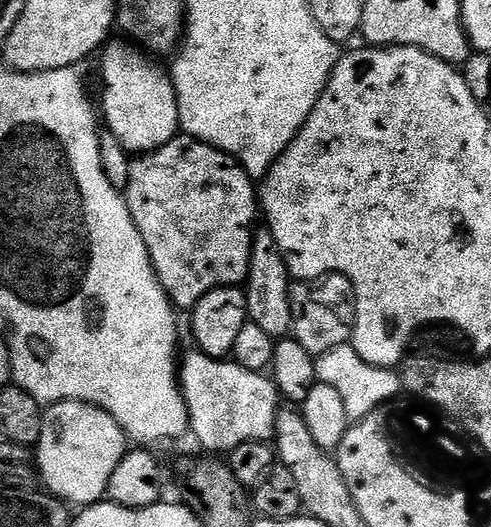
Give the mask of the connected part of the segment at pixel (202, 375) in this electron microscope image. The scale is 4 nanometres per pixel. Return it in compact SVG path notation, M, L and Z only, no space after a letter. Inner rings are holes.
M193 351L179 365L179 388L189 408L189 427L202 450L213 455L228 454L244 441L269 441L277 432L279 394L265 373L247 371L232 359L208 357Z

